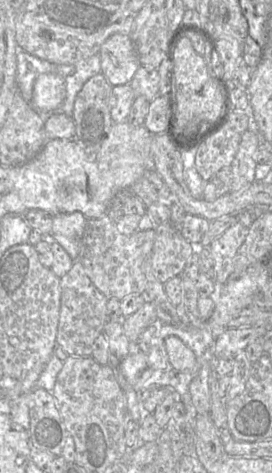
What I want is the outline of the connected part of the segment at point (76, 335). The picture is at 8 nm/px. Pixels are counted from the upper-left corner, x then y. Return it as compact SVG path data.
M74 261L71 269L59 282L61 295L57 347L68 356L91 357L93 343L103 333L104 325L108 321L108 299L94 286L79 261Z

